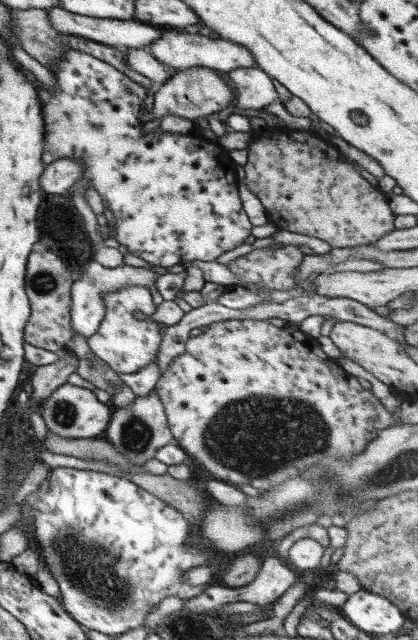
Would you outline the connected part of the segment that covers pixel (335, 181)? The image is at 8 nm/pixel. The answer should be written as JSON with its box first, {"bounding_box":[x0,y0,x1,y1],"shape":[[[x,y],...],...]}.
{"bounding_box":[239,126,396,248],"shape":[[[280,126],[267,127],[252,132],[252,142],[247,150],[247,164],[241,167],[239,177],[261,200],[269,222],[279,229],[320,238],[332,248],[368,245],[395,229],[396,215],[390,208],[389,195],[368,182],[350,161],[345,160],[339,148],[316,134]]]}

